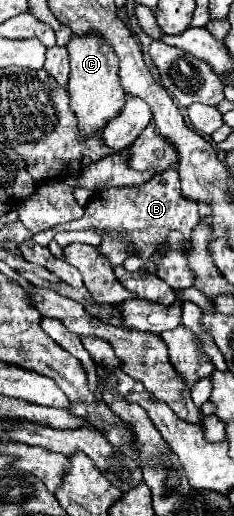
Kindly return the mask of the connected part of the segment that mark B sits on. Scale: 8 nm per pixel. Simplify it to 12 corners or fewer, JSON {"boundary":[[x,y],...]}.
{"boundary":[[175,169],[139,187],[89,199],[79,221],[33,235],[59,231],[127,231],[141,259],[159,263],[171,229],[199,223]]}

